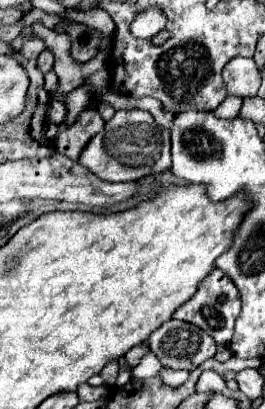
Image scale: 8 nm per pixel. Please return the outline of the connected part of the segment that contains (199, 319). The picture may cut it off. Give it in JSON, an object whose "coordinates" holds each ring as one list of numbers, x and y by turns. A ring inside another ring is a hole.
{"coordinates":[[214,270,198,284,198,292,186,304,182,304,172,314,172,318,196,324,198,328,208,332,216,340,216,344,228,344,230,338,232,338,234,322,236,322,238,314,240,314,240,296,236,292,236,286,220,270]]}

